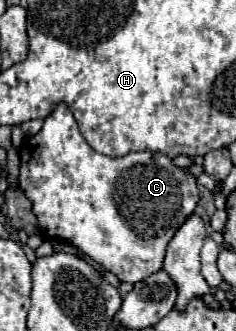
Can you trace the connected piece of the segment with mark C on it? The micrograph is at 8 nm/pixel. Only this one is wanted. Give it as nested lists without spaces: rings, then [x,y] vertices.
[[[58,104],[58,108],[44,120],[42,130],[36,136],[30,136],[30,142],[20,148],[18,184],[32,200],[40,232],[46,238],[60,238],[76,246],[104,270],[116,274],[118,280],[132,284],[162,268],[168,242],[194,212],[198,202],[196,178],[184,168],[172,166],[172,160],[160,152],[130,152],[124,158],[110,158],[94,152],[82,138],[66,104]]]

